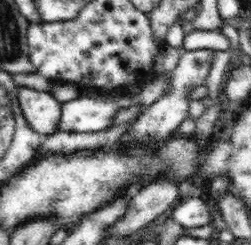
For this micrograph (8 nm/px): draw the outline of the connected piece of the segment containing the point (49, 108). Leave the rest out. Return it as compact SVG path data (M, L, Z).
M18 87L18 100L29 127L43 135L53 134L60 122L61 102L51 93Z

